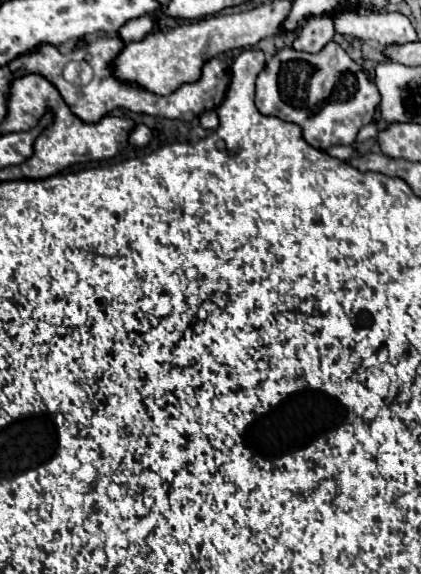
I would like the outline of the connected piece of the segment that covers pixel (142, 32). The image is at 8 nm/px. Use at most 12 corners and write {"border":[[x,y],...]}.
{"border":[[151,17],[127,21],[119,29],[119,37],[129,41],[141,41],[153,31]]}

